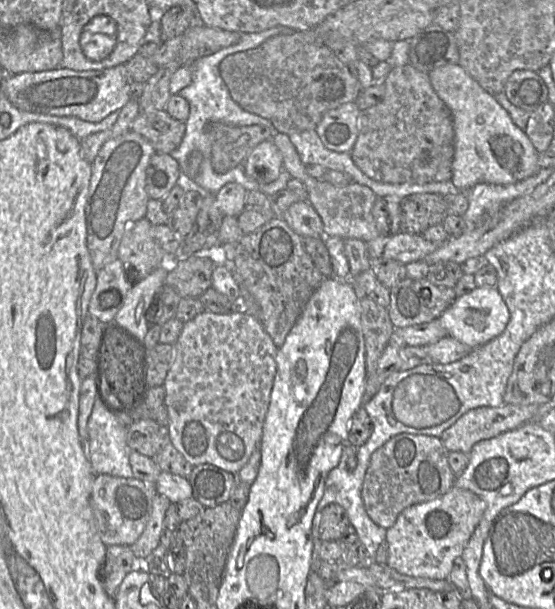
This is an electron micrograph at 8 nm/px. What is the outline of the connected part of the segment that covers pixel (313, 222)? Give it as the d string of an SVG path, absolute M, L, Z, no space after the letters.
M307 200L293 203L282 218L301 237L324 237L322 220Z

